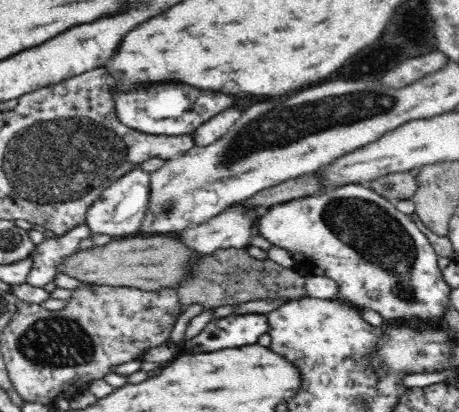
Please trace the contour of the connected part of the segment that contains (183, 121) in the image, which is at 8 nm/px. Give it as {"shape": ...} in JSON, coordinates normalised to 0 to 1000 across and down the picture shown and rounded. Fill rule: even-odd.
{"shape":[[[336,201],[336,206],[301,206],[301,216],[242,221],[248,245],[248,277],[283,313],[327,325],[329,330],[394,330],[418,325],[436,299],[466,284],[475,269],[490,269],[510,250],[510,240],[497,226],[479,221],[453,221],[453,216],[418,216],[405,201]],[[366,235],[366,240],[357,240]],[[357,245],[366,245],[366,265],[357,265]],[[453,269],[453,274],[444,274]]]}

